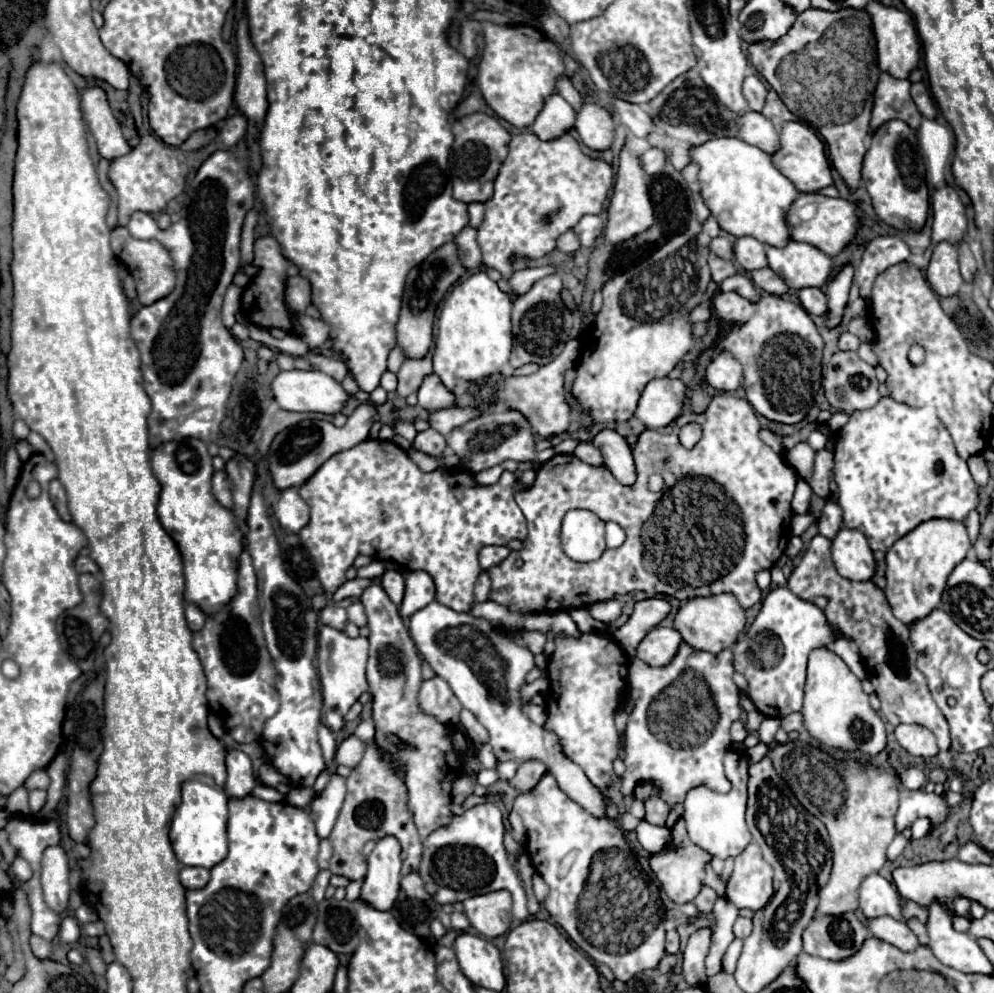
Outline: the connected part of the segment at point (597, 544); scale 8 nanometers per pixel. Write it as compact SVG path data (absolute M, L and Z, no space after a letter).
M571 510L561 526L563 552L575 562L593 562L606 549L605 522L589 510Z

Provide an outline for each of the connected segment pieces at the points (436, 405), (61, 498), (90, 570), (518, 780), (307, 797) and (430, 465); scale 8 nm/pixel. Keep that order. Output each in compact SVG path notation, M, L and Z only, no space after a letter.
M431 374L423 380L417 398L419 398L419 406L423 406L429 412L455 406L455 394L449 388L445 388L445 384L437 374Z
M53 480L51 486L49 486L49 494L51 494L51 500L55 504L55 508L59 510L61 518L71 522L71 516L69 516L69 510L67 510L67 494L65 494L65 488L59 480Z
M79 556L75 560L75 568L79 574L97 574L99 572L99 566L89 556Z
M523 762L519 764L519 770L511 782L519 792L531 792L545 776L545 772L547 768L543 766L543 762Z
M296 787L293 788L288 796L287 802L291 804L291 806L299 806L299 808L305 808L305 806L309 806L309 802L315 798L315 790L313 788L307 787Z
M411 448L407 454L419 466L419 470L423 470L423 472L433 472L433 470L439 468L439 460L431 458L427 454L419 454L419 450L415 450L415 448Z

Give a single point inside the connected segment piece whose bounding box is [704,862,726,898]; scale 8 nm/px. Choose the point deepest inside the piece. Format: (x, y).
(712, 880)

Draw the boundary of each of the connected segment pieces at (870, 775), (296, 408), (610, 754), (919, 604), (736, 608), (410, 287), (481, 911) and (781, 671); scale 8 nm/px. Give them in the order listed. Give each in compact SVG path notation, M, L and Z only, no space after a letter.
M787 742L769 752L773 768L779 776L795 782L795 796L801 806L819 818L831 838L833 868L829 882L819 892L817 916L839 916L855 912L859 882L885 864L885 850L895 838L893 814L897 810L899 788L887 772L873 766L861 766L849 760L835 760L827 752L807 742Z
M297 368L279 372L271 382L271 392L281 410L293 410L293 412L337 414L343 410L343 406L349 398L349 394L343 390L343 386L337 384L331 376L317 372L317 370L297 370Z
M597 632L583 634L579 640L555 638L555 644L557 644L557 648L547 666L547 674L553 684L551 692L553 692L555 702L549 704L549 708L547 708L549 718L547 718L545 726L547 726L547 730L551 730L559 736L559 740L563 742L565 754L585 770L589 780L595 782L595 786L605 788L615 778L613 760L617 758L617 752L619 752L619 734L613 724L613 714L619 706L619 696L627 688L629 658L623 654L623 650L619 650L619 644L615 640L601 636Z
M943 518L927 520L915 530L899 538L885 556L885 596L893 608L893 614L903 622L911 624L915 618L925 618L931 610L941 604L947 576L959 564L971 548L967 530L961 522L947 522Z
M733 594L691 598L679 608L673 620L673 626L693 650L705 650L711 654L719 654L721 650L731 648L739 632L745 628L745 610L739 606Z
M453 242L435 250L427 258L427 262L423 262L421 266L417 266L409 272L407 284L405 284L405 294L403 294L403 308L401 308L401 316L397 322L397 346L403 350L405 358L419 360L429 354L429 348L433 342L435 308L441 302L441 298L445 296L445 292L461 278L463 272L465 272L465 268L461 266L461 262L457 258L457 248Z
M507 890L467 898L463 908L471 926L485 938L497 938L511 926L511 894Z
M787 586L773 588L747 632L747 648L733 648L735 670L749 680L747 694L763 716L783 718L803 704L805 670L811 650L829 646L843 634L827 622L825 612L811 600L795 596Z

